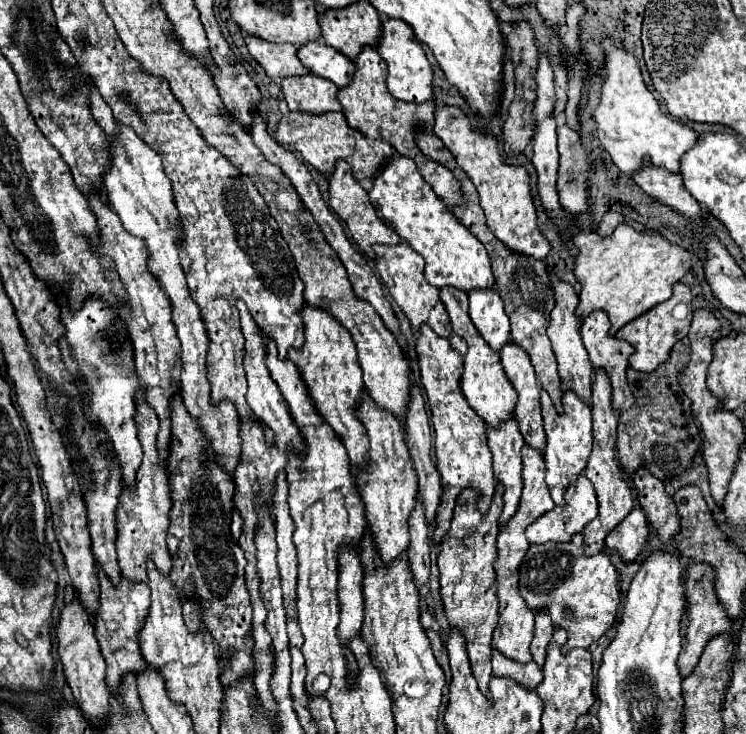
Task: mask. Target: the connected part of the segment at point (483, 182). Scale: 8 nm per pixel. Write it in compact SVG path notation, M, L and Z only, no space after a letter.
M455 106L435 108L435 134L455 156L457 164L473 180L491 232L513 252L525 254L537 260L545 260L551 246L537 228L537 212L535 212L531 192L529 192L527 170L505 164L503 158L499 156L497 140L493 136L483 136L481 132L473 130L469 118Z

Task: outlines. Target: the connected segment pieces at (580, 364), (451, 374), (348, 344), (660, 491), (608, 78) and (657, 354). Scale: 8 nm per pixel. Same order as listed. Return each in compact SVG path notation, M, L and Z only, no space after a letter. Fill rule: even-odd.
M551 274L551 282L555 286L557 304L551 312L551 322L549 322L547 334L549 334L549 340L553 344L553 352L555 352L555 358L557 358L557 370L559 370L559 376L561 376L561 382L565 384L565 388L575 392L585 402L589 402L593 368L591 368L589 354L587 354L587 350L583 346L583 340L581 340L581 334L579 334L579 320L575 316L575 306L579 304L579 296L575 294L575 290L569 284L561 282L555 274Z
M429 326L419 328L415 350L419 356L421 382L433 414L437 472L443 478L441 480L443 496L441 496L441 506L437 508L437 530L433 532L433 542L441 544L443 536L449 532L451 514L461 490L465 488L477 490L477 510L485 514L485 510L489 510L489 502L495 492L495 478L491 468L491 452L485 438L485 422L481 422L477 412L467 404L465 396L461 394L461 386L459 386L461 366L463 366L461 354L453 350L445 338L437 336Z
M305 302L305 310L301 310L301 318L305 320L305 344L301 350L289 350L289 360L293 360L299 366L301 376L309 388L311 398L315 400L321 418L331 424L331 428L345 444L351 458L351 472L353 476L357 476L357 470L361 468L357 460L367 458L369 438L365 426L355 416L357 400L361 398L363 392L363 378L361 378L361 366L357 362L353 338L349 330L345 330L341 322L323 308L309 306Z
M639 468L633 476L637 500L657 536L667 544L679 532L679 512L675 502L665 494L665 484L645 468Z
M603 40L605 66L603 66L603 94L595 110L597 134L603 148L609 152L615 166L625 174L635 174L645 164L653 164L671 172L681 172L681 158L697 142L697 134L683 126L679 120L665 116L657 100L647 90L637 60L625 50ZM649 158L649 160L645 160Z
M681 282L675 284L673 296L671 296L667 302L657 304L655 308L651 308L651 310L645 312L645 314L641 314L641 316L635 318L633 322L625 324L625 326L617 332L617 336L619 336L621 340L633 344L633 348L635 348L635 354L629 358L629 364L631 364L633 370L637 370L637 372L653 372L659 364L663 364L663 362L669 360L669 354L671 354L671 348L675 346L675 342L687 336L689 326L691 326L691 312L687 312L687 316L681 318L681 320L679 320L679 318L673 318L673 308L675 308L677 304L691 306L691 290L689 290L685 284L681 284Z

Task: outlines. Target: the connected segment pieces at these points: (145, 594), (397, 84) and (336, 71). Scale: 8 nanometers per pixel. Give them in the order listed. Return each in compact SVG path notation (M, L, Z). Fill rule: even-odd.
M101 568L97 576L99 576L101 594L99 594L99 610L95 612L95 636L107 662L107 686L109 690L115 692L125 672L129 670L139 672L145 666L145 660L141 656L139 642L137 642L137 632L141 630L145 616L149 612L149 586L147 582L141 582L141 584L129 582L123 576L119 586L113 586L109 576Z
M385 20L383 22L383 38L377 46L377 52L389 66L389 76L387 76L387 88L389 92L399 98L401 102L415 102L423 104L427 100L435 100L433 94L433 68L425 56L423 46L417 42L413 30L409 24L403 20Z
M309 42L299 48L299 58L313 74L335 82L339 88L349 86L353 80L353 62L331 46Z

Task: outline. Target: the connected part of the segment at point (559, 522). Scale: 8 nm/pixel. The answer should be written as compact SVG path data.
M583 474L567 488L565 500L565 506L555 506L527 528L527 540L531 544L569 542L573 534L579 534L597 516L595 490Z

